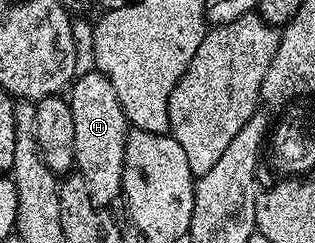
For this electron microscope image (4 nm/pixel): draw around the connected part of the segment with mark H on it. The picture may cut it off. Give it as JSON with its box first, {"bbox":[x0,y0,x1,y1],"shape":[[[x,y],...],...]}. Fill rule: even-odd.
{"bbox":[67,70,131,209],"shape":[[[96,70],[82,71],[74,79],[67,92],[71,114],[75,118],[75,158],[76,171],[87,182],[91,190],[91,202],[108,209],[113,199],[122,195],[121,183],[125,169],[125,138],[131,128],[119,106],[115,86],[104,74]]]}

